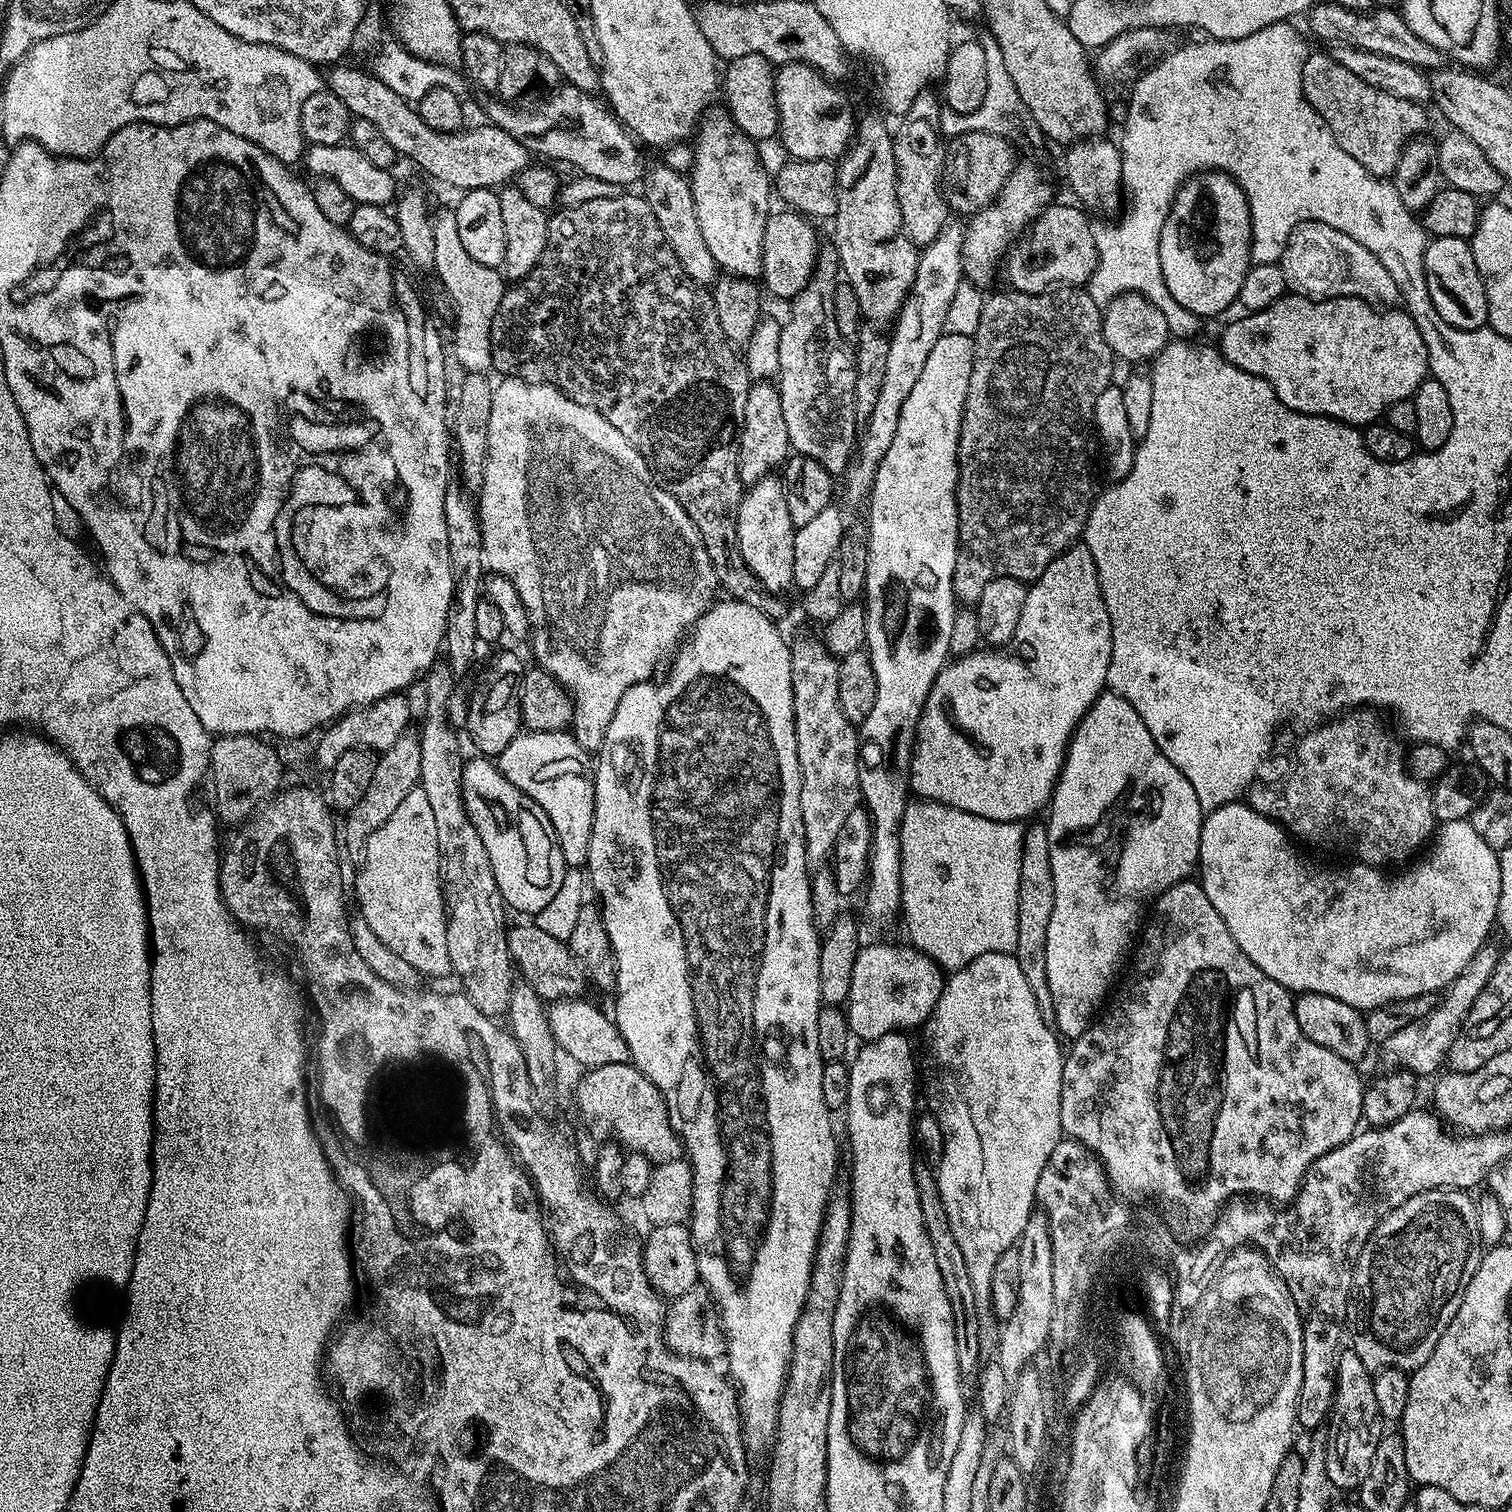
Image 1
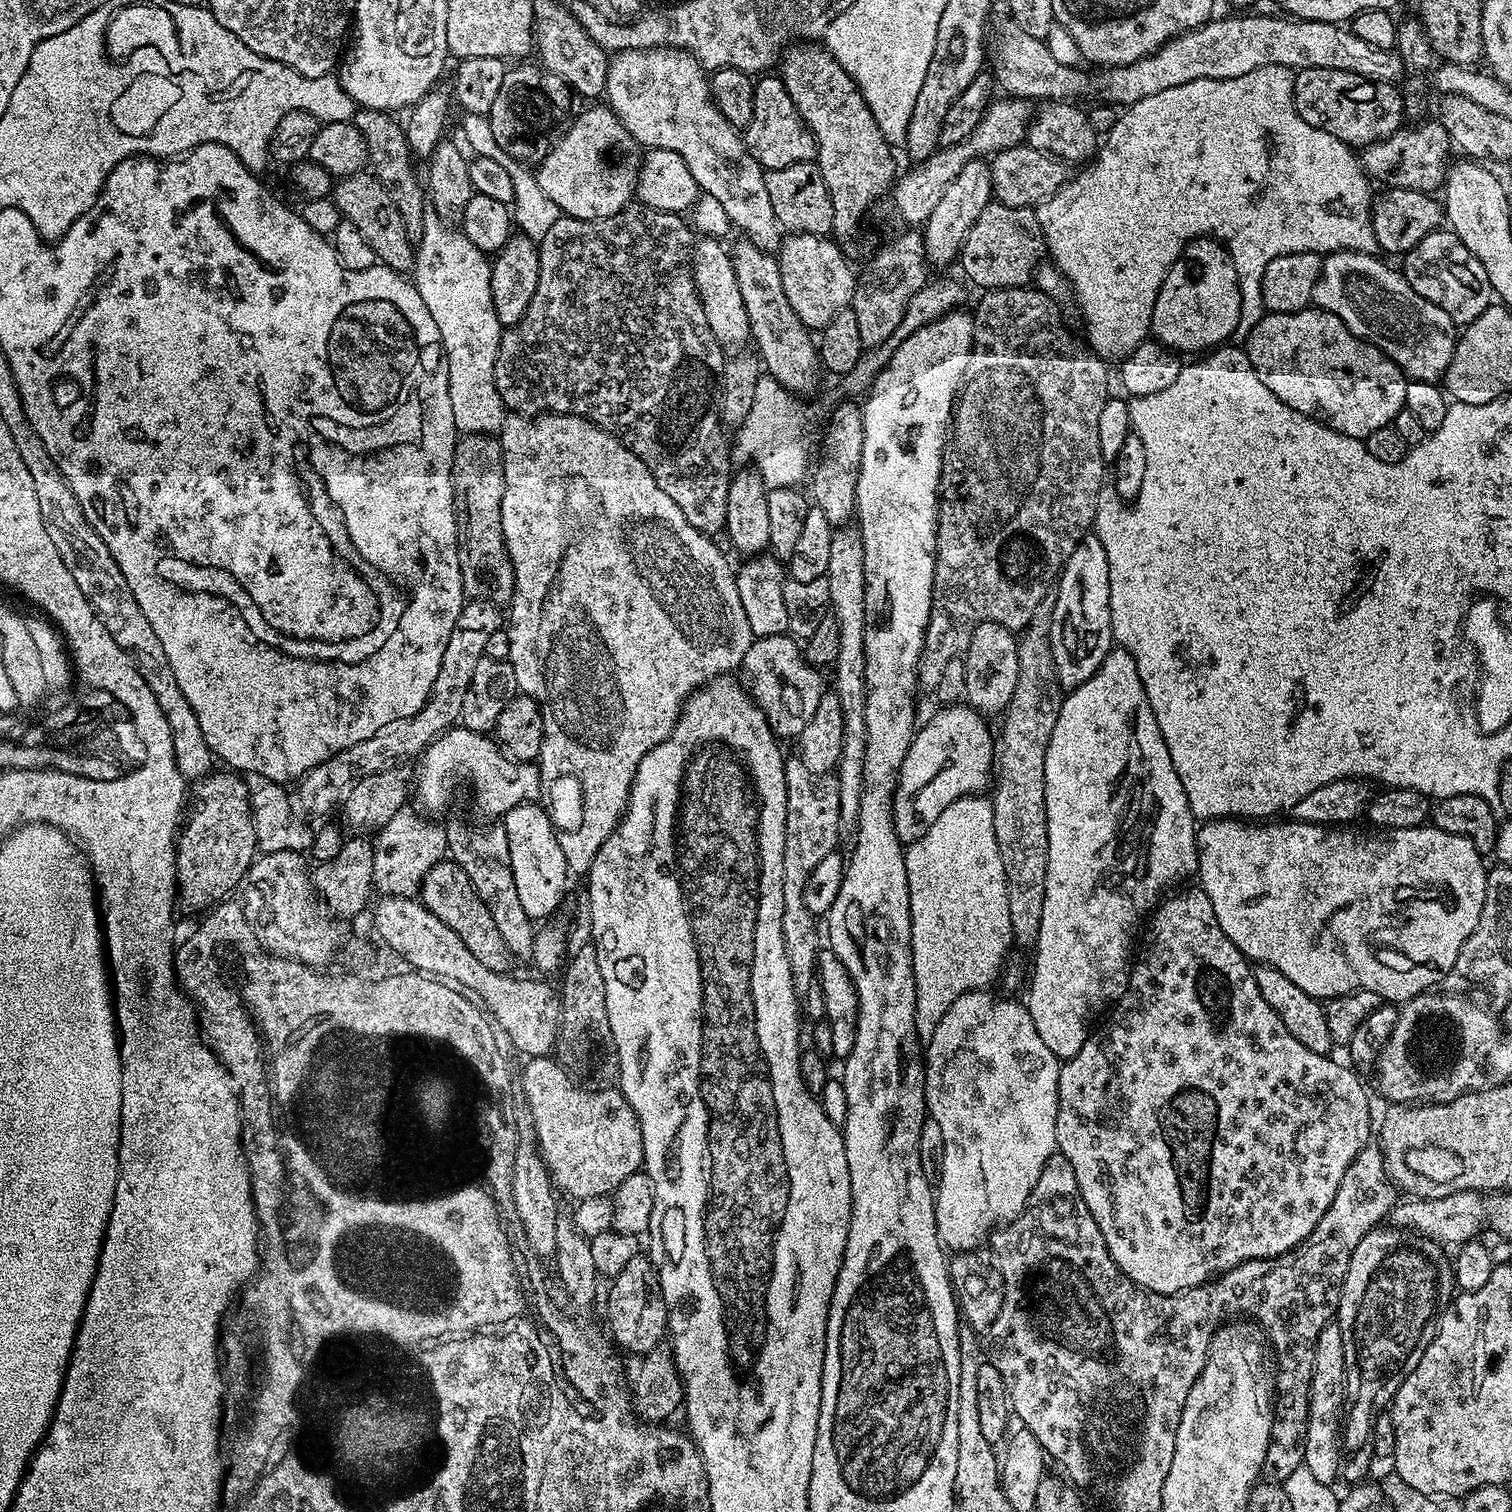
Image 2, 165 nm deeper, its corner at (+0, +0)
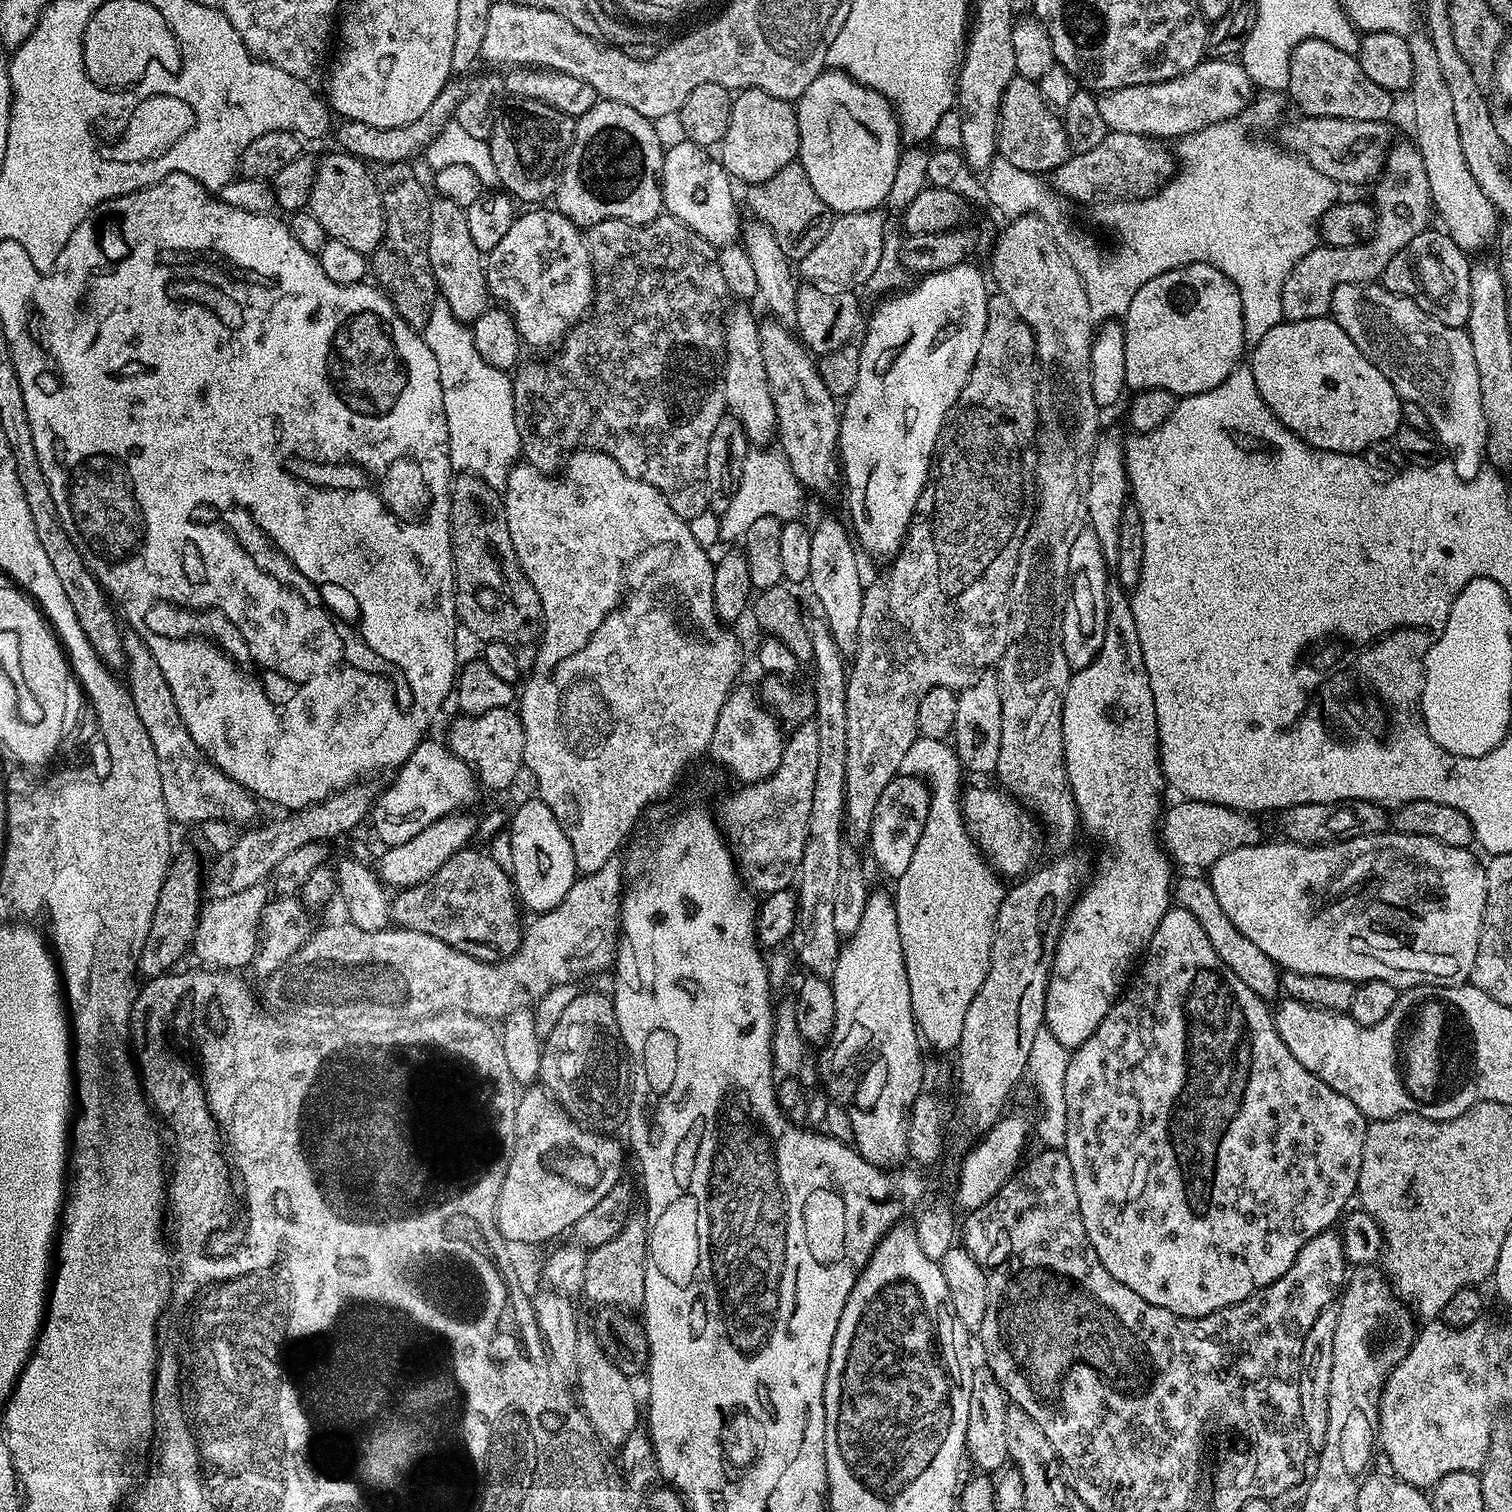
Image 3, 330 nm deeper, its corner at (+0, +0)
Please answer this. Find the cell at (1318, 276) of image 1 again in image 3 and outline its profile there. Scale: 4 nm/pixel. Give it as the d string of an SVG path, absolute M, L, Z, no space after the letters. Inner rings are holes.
M1346 282L1338 286L1332 295L1330 315L1342 330L1346 330L1346 334L1350 334L1350 342L1354 342L1354 346L1358 346L1358 350L1362 350L1362 354L1366 354L1366 358L1386 374L1401 401L1409 400L1426 410L1432 423L1431 431L1443 447L1444 444L1448 447L1447 455L1456 473L1463 480L1472 480L1480 475L1486 464L1488 428L1480 401L1478 367L1475 366L1474 350L1467 331L1438 322L1438 318L1426 314L1418 302L1386 290L1380 282Z

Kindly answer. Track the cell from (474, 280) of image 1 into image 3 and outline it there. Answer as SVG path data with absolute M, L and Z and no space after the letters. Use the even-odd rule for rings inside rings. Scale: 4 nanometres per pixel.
M443 298L434 302L422 335L438 362L453 469L482 478L491 488L503 489L509 469L521 455L518 426L514 422L512 376L505 369L492 366L478 352L471 327L457 318Z

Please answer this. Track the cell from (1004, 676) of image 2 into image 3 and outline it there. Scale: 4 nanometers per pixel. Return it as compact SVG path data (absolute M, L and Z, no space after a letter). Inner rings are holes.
M995 671L981 672L972 683L958 692L958 718L954 718L951 739L961 765L972 772L995 773L998 746L1002 742L1002 694L1000 678Z

